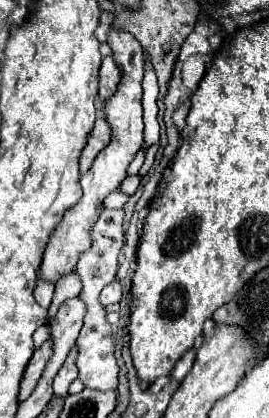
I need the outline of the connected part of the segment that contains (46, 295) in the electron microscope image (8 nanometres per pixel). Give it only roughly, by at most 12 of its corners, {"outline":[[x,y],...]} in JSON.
{"outline":[[38,281],[34,297],[42,307],[52,301],[55,286]]}

